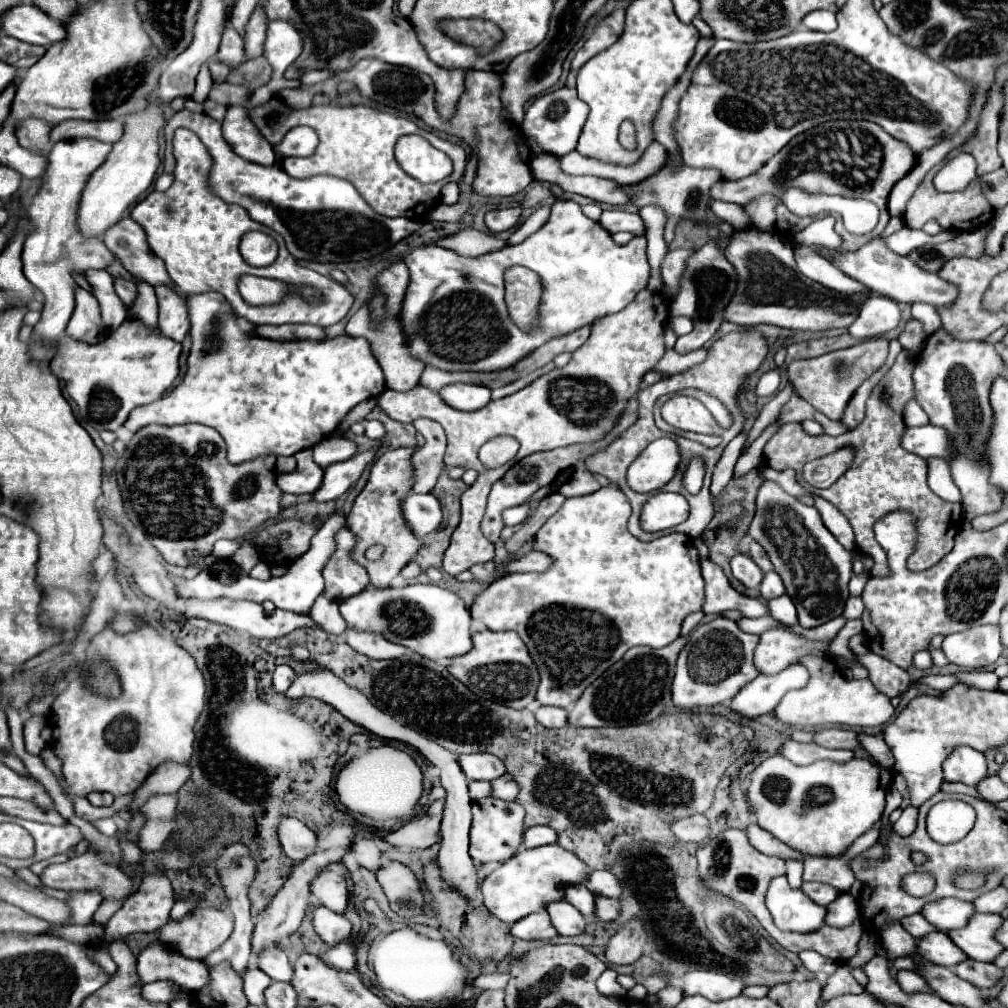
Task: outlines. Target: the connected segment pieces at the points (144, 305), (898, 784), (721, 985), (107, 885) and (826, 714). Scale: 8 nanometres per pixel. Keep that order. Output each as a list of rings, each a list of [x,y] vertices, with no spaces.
[[[135,278],[135,284],[137,284],[137,298],[129,306],[129,316],[143,320],[149,328],[155,328],[157,326],[155,290],[141,278]]]
[[[895,775],[893,780],[893,787],[897,789],[903,796],[903,802],[900,808],[905,809],[910,805],[909,793],[907,792],[907,785],[905,779],[901,775]]]
[[[699,970],[687,972],[683,976],[683,992],[687,996],[699,994],[713,1002],[723,1002],[739,996],[745,990],[745,984],[729,974],[721,974],[715,970]]]
[[[91,852],[79,858],[71,858],[63,864],[47,866],[39,878],[45,886],[57,890],[83,890],[99,886],[105,898],[117,900],[125,900],[137,890],[119,868],[101,864],[101,860],[97,860]]]
[[[807,656],[801,660],[811,672],[811,680],[805,688],[785,694],[785,698],[775,708],[775,716],[791,726],[861,726],[877,728],[891,720],[895,714],[889,698],[875,690],[871,680],[847,680],[835,660]]]

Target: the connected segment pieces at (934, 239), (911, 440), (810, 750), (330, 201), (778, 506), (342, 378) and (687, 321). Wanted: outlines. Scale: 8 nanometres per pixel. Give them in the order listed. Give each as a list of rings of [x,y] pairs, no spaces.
[[[903,226],[901,230],[897,230],[895,234],[891,236],[885,236],[883,242],[887,244],[887,248],[895,254],[909,254],[911,250],[919,248],[919,246],[925,246],[925,244],[937,244],[937,242],[945,242],[953,239],[953,233],[951,231],[943,231],[937,236],[929,236],[925,234],[923,230],[911,230],[907,226]]]
[[[921,426],[921,428],[905,428],[901,436],[901,446],[921,458],[931,458],[931,456],[941,456],[947,458],[951,452],[949,438],[945,436],[947,432],[937,426]]]
[[[787,740],[783,744],[783,756],[791,760],[793,764],[813,764],[815,760],[835,760],[835,762],[847,762],[853,758],[851,750],[831,750],[831,748],[821,748],[819,744],[803,744],[795,740]]]
[[[179,110],[165,124],[165,160],[163,168],[167,174],[173,174],[175,158],[171,148],[171,138],[177,128],[187,128],[195,132],[201,142],[207,146],[213,166],[209,174],[209,184],[215,196],[227,204],[237,204],[247,210],[247,214],[271,230],[279,232],[285,238],[287,250],[297,260],[315,260],[315,262],[359,262],[373,258],[387,248],[395,246],[403,238],[411,236],[421,228],[417,220],[409,218],[387,218],[377,214],[343,178],[317,174],[309,180],[295,180],[285,174],[283,168],[261,166],[243,160],[233,152],[221,134],[221,124],[207,114],[197,114],[191,110]]]
[[[763,482],[749,536],[767,550],[775,572],[781,576],[797,608],[799,626],[815,628],[843,612],[849,598],[847,584],[853,576],[853,552],[847,552],[835,540],[813,506],[797,502],[797,498],[783,492],[775,482]]]
[[[207,292],[207,294],[199,294],[199,296],[193,296],[189,298],[189,318],[191,318],[191,340],[195,342],[195,346],[191,346],[191,354],[189,354],[189,360],[187,360],[187,374],[183,376],[181,384],[175,386],[167,396],[159,398],[157,402],[153,404],[145,404],[141,408],[135,408],[127,422],[123,424],[127,430],[131,432],[137,432],[141,426],[145,424],[165,424],[165,426],[171,426],[171,424],[189,424],[189,422],[197,422],[197,424],[205,424],[205,426],[211,426],[215,428],[225,444],[227,444],[227,458],[231,464],[241,464],[245,460],[253,460],[257,456],[265,456],[265,454],[275,454],[275,456],[293,456],[297,454],[299,450],[305,450],[305,448],[311,448],[313,444],[321,442],[323,438],[327,438],[333,430],[337,430],[341,418],[359,402],[363,400],[369,400],[369,398],[377,398],[383,390],[385,390],[385,378],[383,370],[379,366],[379,362],[375,360],[373,356],[373,350],[371,350],[371,344],[365,340],[365,338],[347,336],[347,334],[341,334],[341,336],[335,336],[335,338],[323,338],[323,340],[269,340],[269,338],[259,338],[255,334],[255,326],[251,322],[245,322],[245,318],[239,318],[233,314],[233,308],[229,306],[229,302],[225,300],[223,294],[217,294],[217,292]]]
[[[679,316],[679,318],[673,318],[673,326],[671,326],[671,328],[677,332],[677,336],[689,334],[689,332],[693,330],[693,322],[691,322],[691,318]]]

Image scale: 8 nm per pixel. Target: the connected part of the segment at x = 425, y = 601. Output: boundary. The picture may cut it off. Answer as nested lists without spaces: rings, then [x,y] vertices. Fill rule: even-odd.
[[[411,584],[405,588],[385,590],[367,586],[361,594],[339,602],[339,610],[349,626],[377,632],[429,660],[449,664],[453,658],[467,654],[473,648],[471,616],[465,602],[451,590],[437,584]]]

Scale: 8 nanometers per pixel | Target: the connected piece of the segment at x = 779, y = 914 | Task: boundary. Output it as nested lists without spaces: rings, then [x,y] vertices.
[[[785,876],[773,878],[767,890],[765,904],[781,930],[815,932],[823,926],[825,908],[817,906],[801,888],[791,888]]]

